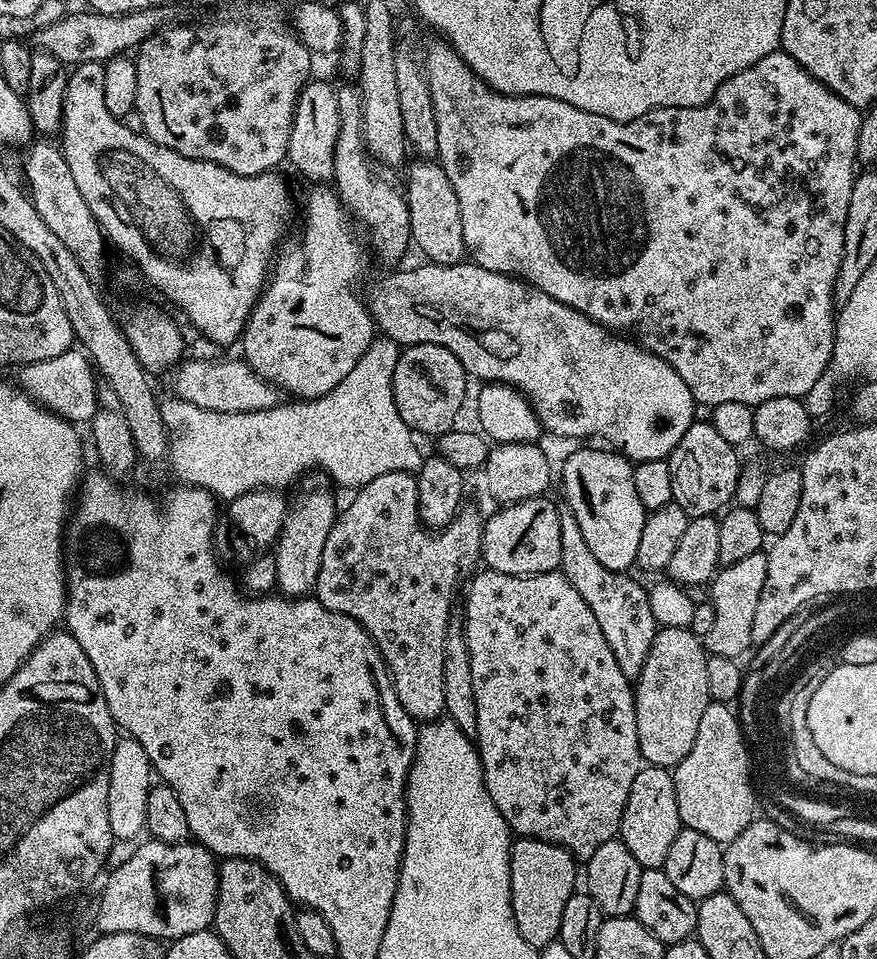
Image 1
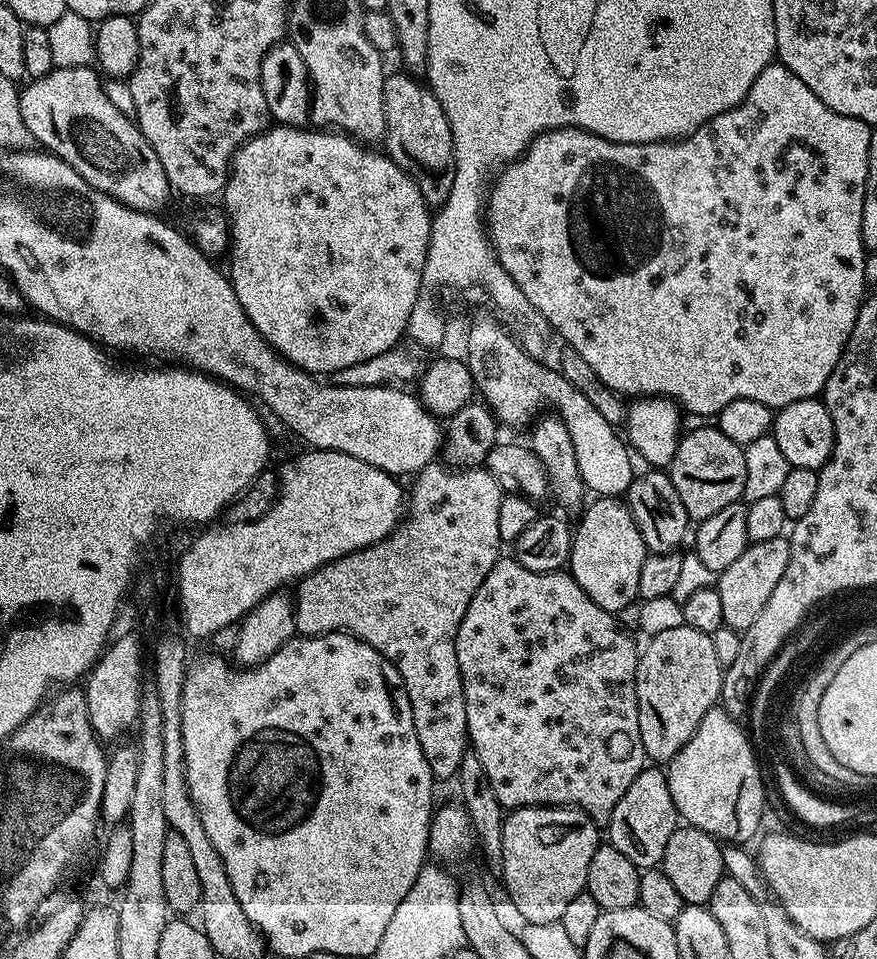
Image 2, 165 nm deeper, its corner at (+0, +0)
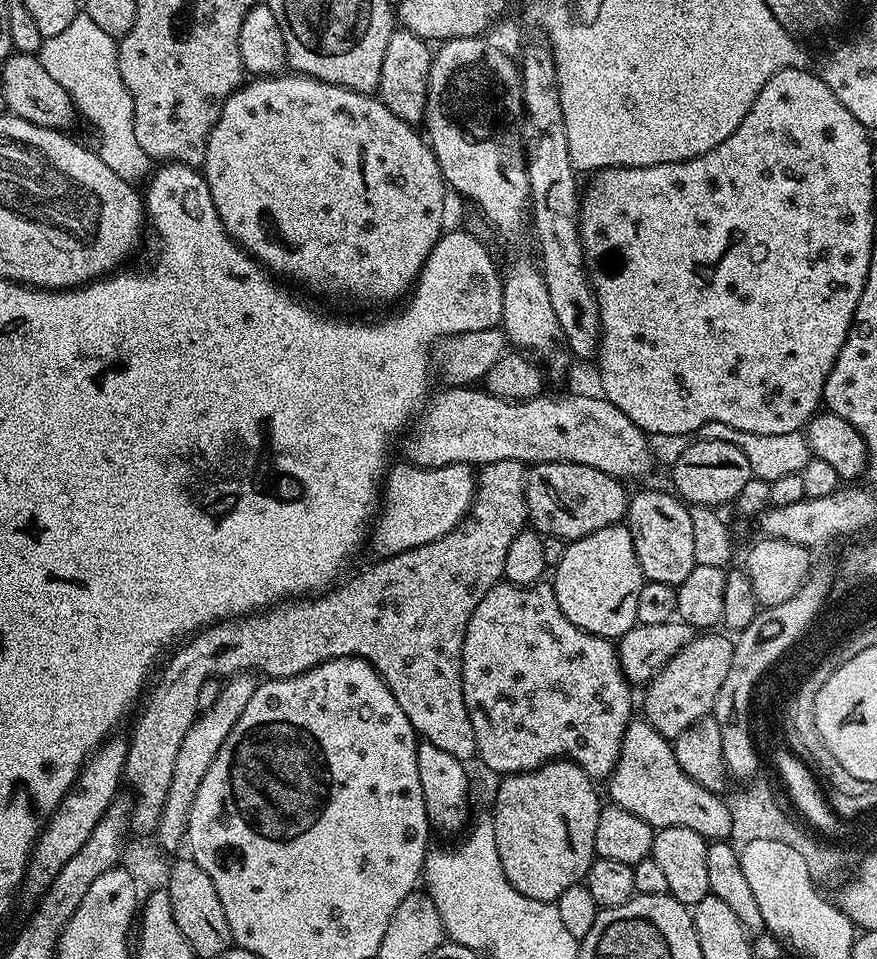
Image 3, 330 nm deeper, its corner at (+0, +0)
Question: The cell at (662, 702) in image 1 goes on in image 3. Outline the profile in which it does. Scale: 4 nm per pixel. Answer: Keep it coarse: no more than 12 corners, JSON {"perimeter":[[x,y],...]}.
{"perimeter":[[696,634],[647,682],[643,719],[675,738],[709,715],[733,641]]}

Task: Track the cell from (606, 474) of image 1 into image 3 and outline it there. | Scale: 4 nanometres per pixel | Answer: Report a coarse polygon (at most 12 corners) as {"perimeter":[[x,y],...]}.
{"perimeter":[[627,523],[565,547],[550,580],[574,626],[619,638],[646,583]]}

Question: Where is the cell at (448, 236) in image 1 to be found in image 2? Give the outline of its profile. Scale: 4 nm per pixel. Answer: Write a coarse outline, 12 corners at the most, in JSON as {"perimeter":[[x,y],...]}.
{"perimeter":[[384,77],[383,151],[430,206],[454,186],[450,122],[427,83]]}

